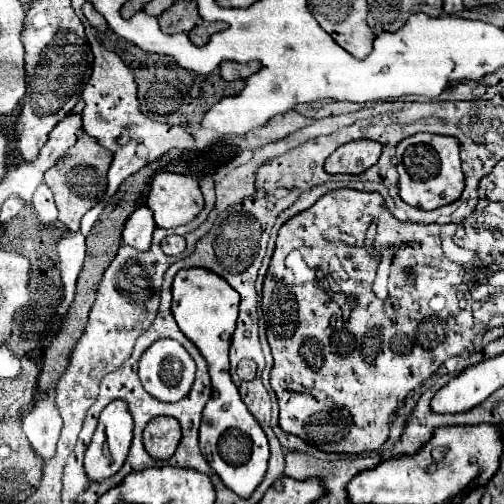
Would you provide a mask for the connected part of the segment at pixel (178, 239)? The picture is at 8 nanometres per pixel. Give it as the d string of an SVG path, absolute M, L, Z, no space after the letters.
M167 236L163 242L161 242L161 248L165 254L169 256L179 256L183 250L185 250L185 238L183 236Z

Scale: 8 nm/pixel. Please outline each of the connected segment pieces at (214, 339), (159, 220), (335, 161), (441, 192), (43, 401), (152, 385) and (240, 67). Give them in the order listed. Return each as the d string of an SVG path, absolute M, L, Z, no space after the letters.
M187 268L181 270L173 280L171 312L183 334L199 348L209 364L213 396L203 410L199 432L201 454L227 488L231 488L241 498L249 498L265 476L269 444L259 422L243 404L237 386L233 384L229 374L229 346L239 316L239 294L211 270Z
M159 172L151 182L147 206L153 210L157 226L177 228L191 222L203 210L203 194L195 178Z
M353 140L337 148L325 162L329 174L361 174L381 156L381 144L373 140Z
M419 132L397 144L397 172L399 172L399 196L421 210L435 210L439 206L455 202L465 186L461 170L459 142L453 136L437 136Z
M41 394L35 400L33 410L25 414L21 422L23 422L23 432L29 438L35 452L43 460L49 460L55 454L55 446L63 426L61 416L57 414L55 400L49 394Z
M157 340L153 342L139 360L139 378L143 388L161 402L179 402L185 398L195 380L195 362L187 350L177 340Z
M221 62L221 76L225 80L237 80L237 78L249 78L251 74L255 74L261 68L261 62L247 62L247 64L239 64L239 62Z

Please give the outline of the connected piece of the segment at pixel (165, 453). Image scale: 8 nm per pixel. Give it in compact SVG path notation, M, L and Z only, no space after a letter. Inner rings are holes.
M169 416L153 418L143 432L145 450L155 460L169 460L175 448L179 446L179 440L181 440L181 426L175 418Z

